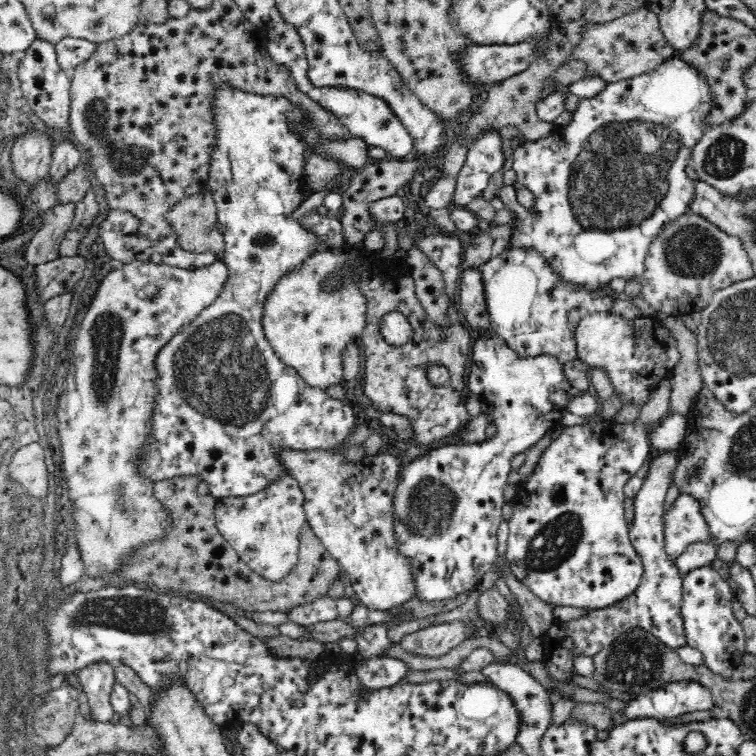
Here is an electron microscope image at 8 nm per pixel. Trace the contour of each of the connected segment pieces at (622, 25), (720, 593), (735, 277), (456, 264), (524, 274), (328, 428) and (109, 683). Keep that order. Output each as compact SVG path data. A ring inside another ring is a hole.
M648 4L611 22L592 25L583 40L572 57L585 58L589 62L588 73L599 72L609 83L654 70L665 59L676 54L662 34L653 7Z
M710 565L692 568L682 578L682 617L688 645L704 654L704 665L716 674L736 675L736 668L748 648L744 628L733 614L733 604L736 601L729 580L722 578Z
M692 212L685 214L676 222L668 224L661 236L656 238L656 242L649 246L642 274L640 296L656 311L666 312L673 316L701 312L709 303L714 290L755 276L748 255L744 253L740 245L736 238L729 238L705 218Z
M432 235L419 242L419 249L424 251L442 270L449 292L456 288L456 282L462 272L462 246L456 235Z
M510 244L482 265L490 327L519 356L552 355L562 363L577 355L576 331L584 315L608 313L616 302L608 287L564 282L551 258L532 244Z
M226 90L220 97L221 104L220 116L220 146L215 150L215 157L212 158L212 170L206 185L214 193L215 203L219 210L219 222L225 239L225 252L223 253L222 262L225 264L226 278L222 282L220 292L202 309L202 312L189 323L189 325L180 334L176 334L171 341L163 348L159 354L159 371L162 374L162 400L159 402L159 412L155 414L155 444L154 453L151 454L151 460L148 462L150 473L158 480L176 476L176 474L196 474L199 471L202 479L209 484L210 492L216 499L226 499L229 496L246 496L256 490L260 490L270 482L276 474L283 470L276 468L276 461L269 456L269 442L282 442L283 446L291 446L298 450L312 450L312 448L334 446L337 443L343 443L344 438L352 432L354 428L355 415L352 411L351 404L343 403L328 397L322 389L312 388L304 383L304 380L294 368L286 366L276 356L268 342L264 327L263 316L266 310L267 302L270 296L278 289L279 282L282 278L292 274L299 273L303 266L318 253L323 253L332 244L332 236L322 235L314 227L307 226L302 218L296 220L294 212L296 208L306 200L308 194L302 194L308 185L308 176L306 176L306 144L299 140L299 137L292 131L290 125L290 113L294 110L293 103L290 99L282 95L272 95L262 97L261 95L252 95L244 93L234 93Z
M99 659L80 668L76 674L79 678L76 683L81 687L83 696L96 717L94 721L109 722L115 713L111 696L114 685L118 683L114 664Z

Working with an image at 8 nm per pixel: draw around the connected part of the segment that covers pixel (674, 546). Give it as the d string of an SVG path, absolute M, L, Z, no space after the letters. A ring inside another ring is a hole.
M682 492L674 502L673 509L665 513L664 552L673 561L692 543L716 545L722 542L712 534L711 526L703 515L703 507L695 494Z

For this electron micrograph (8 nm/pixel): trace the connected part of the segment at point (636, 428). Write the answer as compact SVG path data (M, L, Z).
M641 416L634 422L626 422L624 424L615 423L612 420L603 420L587 425L566 427L565 431L556 440L553 440L552 444L546 449L532 474L518 487L512 501L513 514L508 520L509 535L505 555L508 566L512 570L513 578L516 578L517 582L520 582L525 589L530 590L532 594L543 602L548 602L552 606L574 606L600 610L612 606L613 603L622 601L638 590L641 580L645 576L645 566L643 559L631 543L629 537L630 529L624 519L624 516L626 516L624 514L625 486L630 476L639 473L649 460L648 456L651 447L649 442L650 428L650 424L647 424Z

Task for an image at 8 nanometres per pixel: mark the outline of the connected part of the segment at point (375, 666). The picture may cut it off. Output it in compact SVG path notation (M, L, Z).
M376 658L366 659L358 671L363 686L379 689L394 686L398 680L404 679L406 670L406 665L396 658Z

